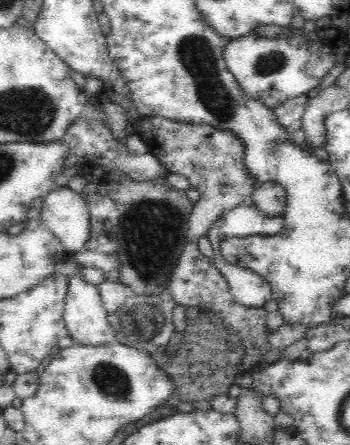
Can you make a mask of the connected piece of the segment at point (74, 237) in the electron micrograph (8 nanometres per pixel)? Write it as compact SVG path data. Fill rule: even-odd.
M58 186L42 200L38 214L41 222L73 260L86 249L90 239L90 214L84 196L67 186Z

